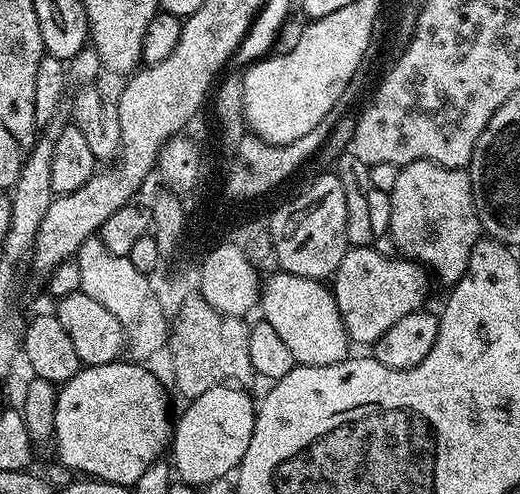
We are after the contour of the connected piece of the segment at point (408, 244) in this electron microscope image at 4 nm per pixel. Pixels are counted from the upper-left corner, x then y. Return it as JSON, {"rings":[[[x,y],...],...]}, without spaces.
{"rings":[[[423,158],[411,162],[409,166],[401,166],[398,181],[394,184],[391,195],[390,208],[390,239],[397,246],[403,257],[423,264],[433,275],[436,274],[450,288],[466,272],[470,264],[470,254],[474,252],[477,242],[482,237],[480,217],[476,211],[476,201],[472,195],[472,175],[467,169],[455,170],[437,162]]]}

